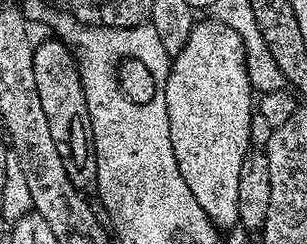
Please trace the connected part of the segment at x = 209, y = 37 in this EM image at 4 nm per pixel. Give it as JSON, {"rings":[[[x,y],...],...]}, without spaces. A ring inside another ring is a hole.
{"rings":[[[211,16],[205,18],[205,22],[197,21],[193,25],[190,36],[187,37],[186,44],[182,48],[182,52],[178,52],[171,59],[168,67],[168,79],[165,80],[162,89],[166,92],[166,116],[170,120],[170,144],[174,148],[174,160],[178,160],[178,172],[182,172],[182,180],[186,180],[186,188],[190,188],[190,192],[194,196],[194,200],[202,208],[202,212],[206,212],[206,216],[217,228],[225,228],[224,226],[232,225],[235,227],[240,220],[238,216],[238,176],[242,173],[242,160],[247,156],[250,147],[253,145],[252,116],[254,113],[254,91],[250,84],[250,76],[248,75],[246,52],[238,32],[234,32],[234,28],[216,21]]]}

